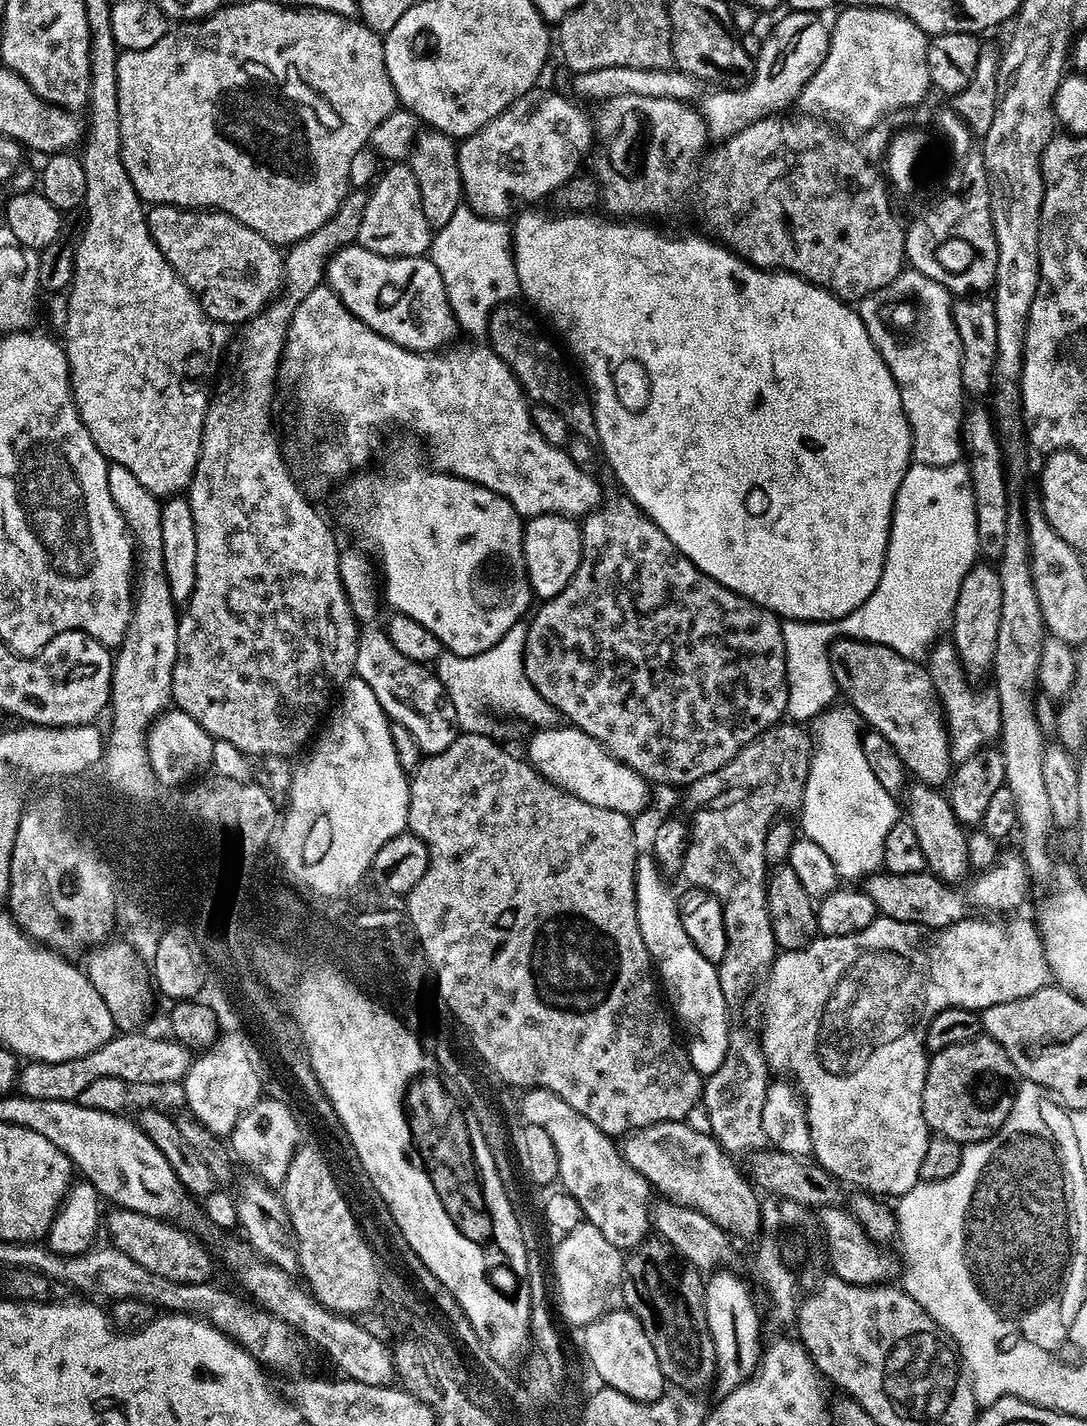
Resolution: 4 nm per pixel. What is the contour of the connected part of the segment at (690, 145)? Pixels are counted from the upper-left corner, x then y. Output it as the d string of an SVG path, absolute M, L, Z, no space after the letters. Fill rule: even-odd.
M622 94L618 97L610 97L599 105L600 108L594 112L594 136L600 148L600 161L594 169L595 175L600 182L600 200L602 207L609 217L612 218L652 218L648 216L680 216L689 208L706 227L712 228L711 235L718 238L724 247L732 249L736 255L748 261L755 268L765 270L783 270L800 276L819 288L825 288L839 300L845 302L859 302L872 292L882 290L900 273L905 271L906 257L904 255L905 229L900 228L896 216L892 213L892 204L888 201L889 185L885 177L872 165L872 160L856 144L835 136L833 125L823 119L807 114L795 114L786 116L773 114L763 118L757 118L753 124L748 124L746 130L733 132L727 137L728 140L716 152L712 160L712 172L708 172L708 164L704 161L704 151L708 148L710 133L705 117L691 103L666 97L643 97L642 94Z

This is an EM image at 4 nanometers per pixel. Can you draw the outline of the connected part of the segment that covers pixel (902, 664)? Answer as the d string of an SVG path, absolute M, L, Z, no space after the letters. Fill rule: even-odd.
M838 639L828 647L828 657L839 695L848 699L845 701L859 714L861 721L871 731L885 736L890 746L898 750L898 758L902 758L905 769L921 784L947 785L954 761L948 745L944 713L940 701L936 699L936 688L932 685L927 667L911 656L903 656L886 646L871 644L865 640Z

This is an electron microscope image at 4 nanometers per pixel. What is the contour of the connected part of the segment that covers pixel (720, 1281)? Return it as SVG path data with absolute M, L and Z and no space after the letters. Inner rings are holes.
M716 1270L707 1277L704 1285L706 1326L710 1326L710 1338L716 1355L716 1378L714 1388L720 1394L732 1392L755 1374L760 1364L760 1316L752 1301L752 1292L740 1276L728 1270Z

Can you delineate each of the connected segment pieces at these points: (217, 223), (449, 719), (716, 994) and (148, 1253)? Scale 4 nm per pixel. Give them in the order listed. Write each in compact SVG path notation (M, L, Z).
M170 204L149 207L146 215L148 233L158 250L162 250L166 262L170 262L170 266L182 278L182 282L186 282L189 290L196 295L196 300L208 315L208 319L217 325L242 325L258 315L267 304L271 304L280 295L284 282L284 258L281 249L262 238L262 234L250 230L250 226L227 216L225 212L178 208Z
M345 551L341 555L340 581L348 595L352 612L360 623L355 675L361 676L366 686L374 690L374 698L378 698L389 721L406 726L406 730L414 734L414 742L418 742L421 753L433 756L446 750L446 746L450 746L450 742L457 738L454 702L450 702L435 671L398 654L398 650L394 650L394 642L390 642L385 625L376 621L380 616L380 608L376 605L378 572L374 564L373 568L364 552Z
M660 916L660 920L648 920L648 928L652 928L652 932L642 933L642 940L654 963L667 1001L668 998L670 1000L669 1007L672 1006L673 1015L676 1014L686 1028L688 1036L684 1040L691 1066L701 1077L710 1077L722 1066L729 1048L730 1006L722 994L719 969L698 953L697 947L690 941L690 936L682 926L680 932L664 932L664 928L668 928L668 920Z
M117 1207L111 1211L104 1218L104 1228L106 1232L108 1230L111 1245L126 1253L140 1266L174 1283L200 1283L211 1279L213 1257L210 1254L209 1257L205 1250L194 1242L195 1237L189 1231L156 1216L142 1215Z

